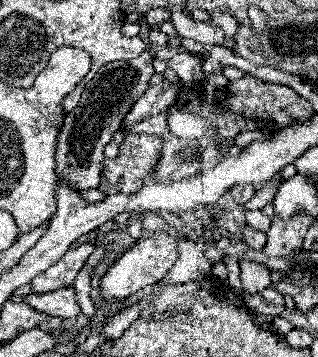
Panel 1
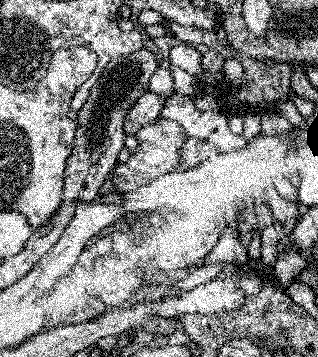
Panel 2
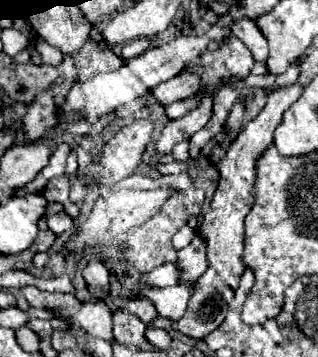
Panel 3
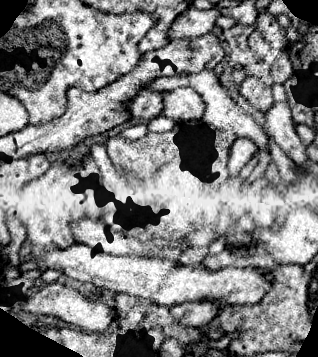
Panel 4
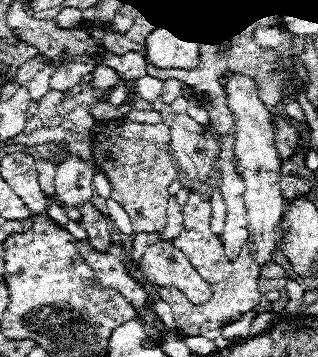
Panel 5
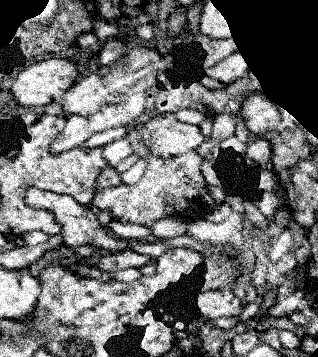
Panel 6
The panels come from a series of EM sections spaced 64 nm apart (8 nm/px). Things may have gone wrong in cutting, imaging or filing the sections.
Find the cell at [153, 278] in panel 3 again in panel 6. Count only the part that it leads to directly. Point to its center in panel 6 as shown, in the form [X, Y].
[90, 325]

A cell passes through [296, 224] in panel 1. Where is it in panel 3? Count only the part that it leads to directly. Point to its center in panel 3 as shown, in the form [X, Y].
[20, 164]

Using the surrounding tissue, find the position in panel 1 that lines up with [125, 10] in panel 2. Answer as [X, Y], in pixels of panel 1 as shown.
[130, 13]

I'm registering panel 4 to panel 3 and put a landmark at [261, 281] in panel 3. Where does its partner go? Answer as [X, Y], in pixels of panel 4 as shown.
[126, 36]

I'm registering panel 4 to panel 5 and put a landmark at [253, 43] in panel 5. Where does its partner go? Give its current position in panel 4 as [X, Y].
[285, 312]

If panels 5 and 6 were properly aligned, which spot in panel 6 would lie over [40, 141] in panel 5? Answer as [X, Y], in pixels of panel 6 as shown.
[235, 270]

